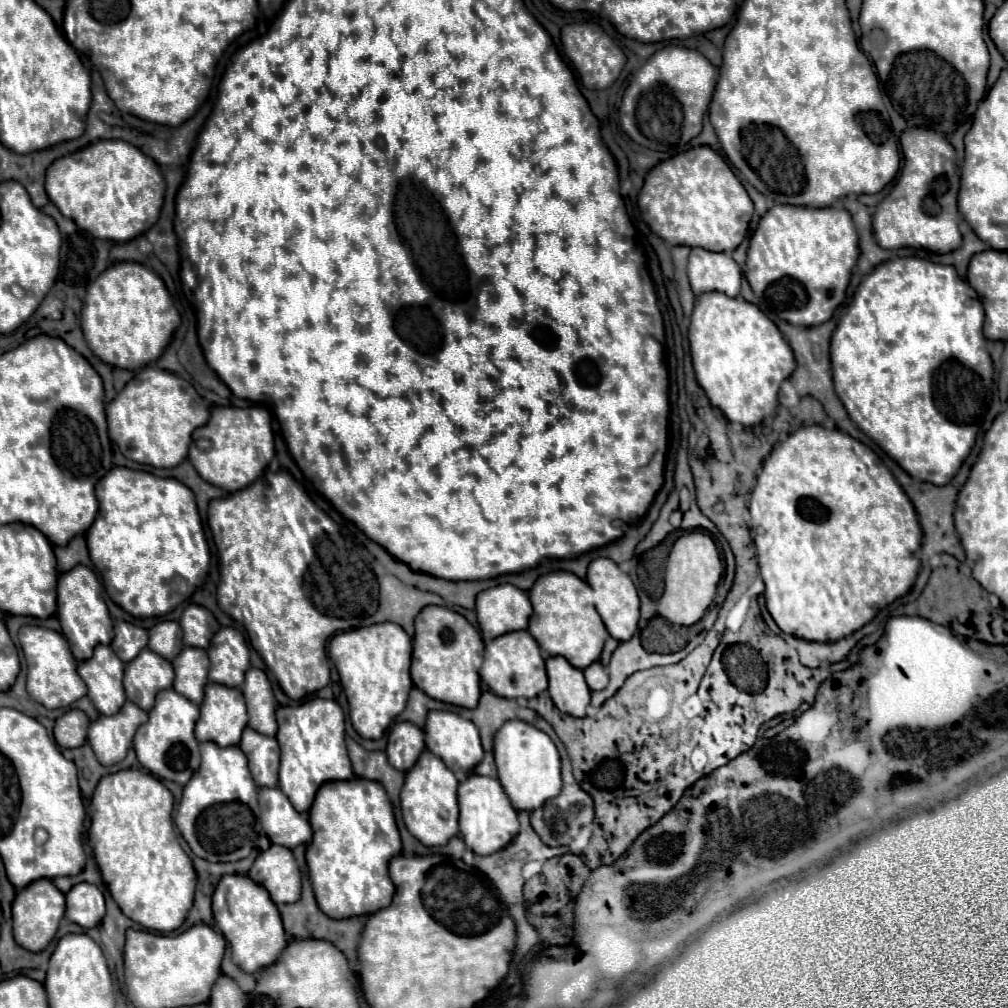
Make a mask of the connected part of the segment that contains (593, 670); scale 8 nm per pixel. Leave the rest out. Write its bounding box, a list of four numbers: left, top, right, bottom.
[583,661,609,691]

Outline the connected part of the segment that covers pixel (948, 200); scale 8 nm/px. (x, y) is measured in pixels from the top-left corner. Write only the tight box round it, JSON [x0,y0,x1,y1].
[873,129,961,253]

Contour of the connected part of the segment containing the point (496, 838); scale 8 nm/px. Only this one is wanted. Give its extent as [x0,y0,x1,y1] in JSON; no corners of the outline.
[457,775,519,855]

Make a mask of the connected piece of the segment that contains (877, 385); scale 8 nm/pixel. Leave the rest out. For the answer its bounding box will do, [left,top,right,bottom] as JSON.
[831,257,993,485]

